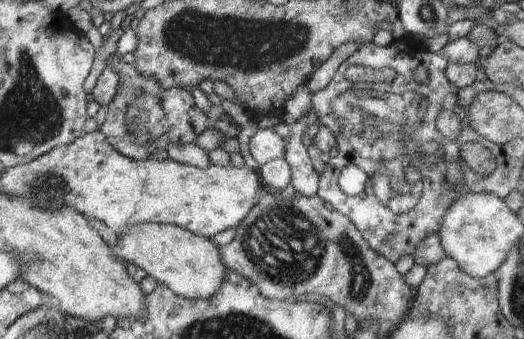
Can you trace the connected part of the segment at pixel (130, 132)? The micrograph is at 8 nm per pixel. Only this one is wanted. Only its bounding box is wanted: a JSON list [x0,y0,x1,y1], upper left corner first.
[100,55,214,160]

